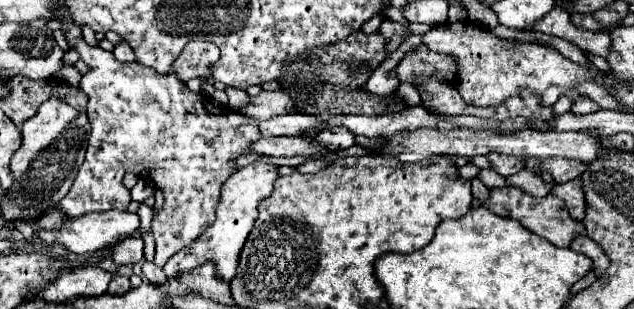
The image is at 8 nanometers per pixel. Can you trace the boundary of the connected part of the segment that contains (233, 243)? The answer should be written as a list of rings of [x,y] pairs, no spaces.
[[[253,162],[249,166],[239,168],[235,174],[231,174],[223,182],[221,202],[217,206],[217,220],[213,222],[213,226],[209,226],[203,232],[203,236],[199,236],[199,240],[195,240],[189,248],[183,248],[183,252],[177,252],[175,256],[171,256],[167,260],[167,264],[163,266],[163,272],[171,278],[171,276],[177,276],[179,272],[195,268],[199,264],[215,262],[217,264],[217,276],[221,280],[229,282],[231,276],[235,276],[239,252],[241,252],[241,248],[243,248],[243,244],[247,240],[251,224],[255,222],[257,206],[259,206],[259,202],[263,198],[271,196],[277,178],[279,178],[277,166],[275,164],[267,164],[267,162]]]

